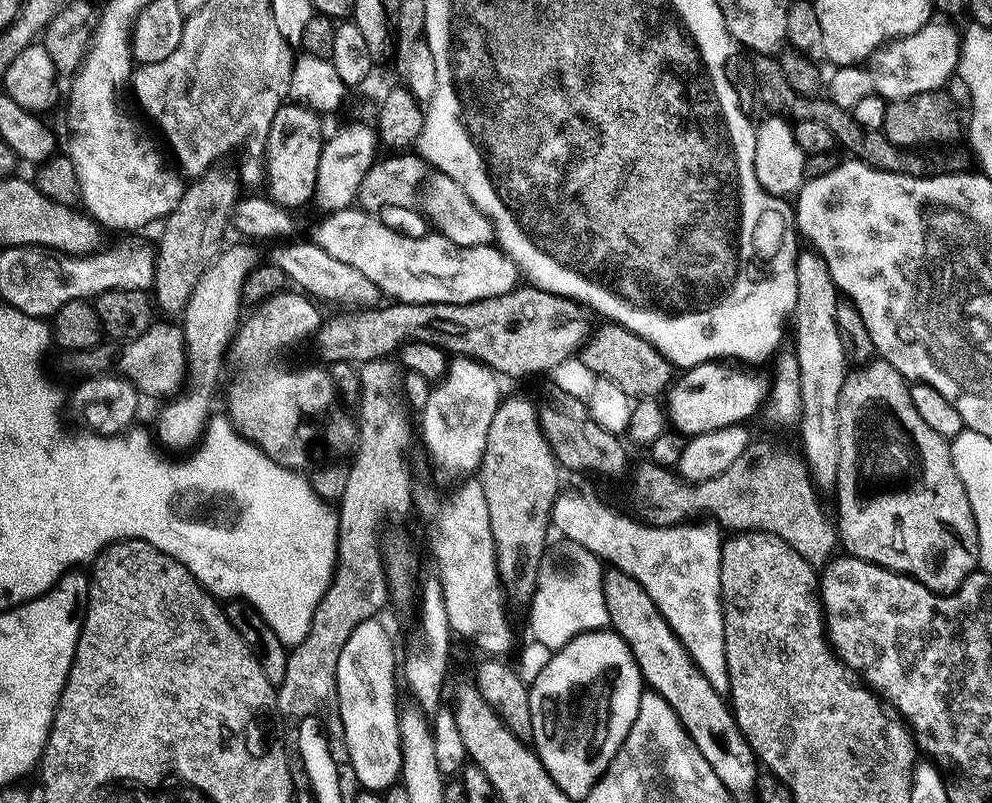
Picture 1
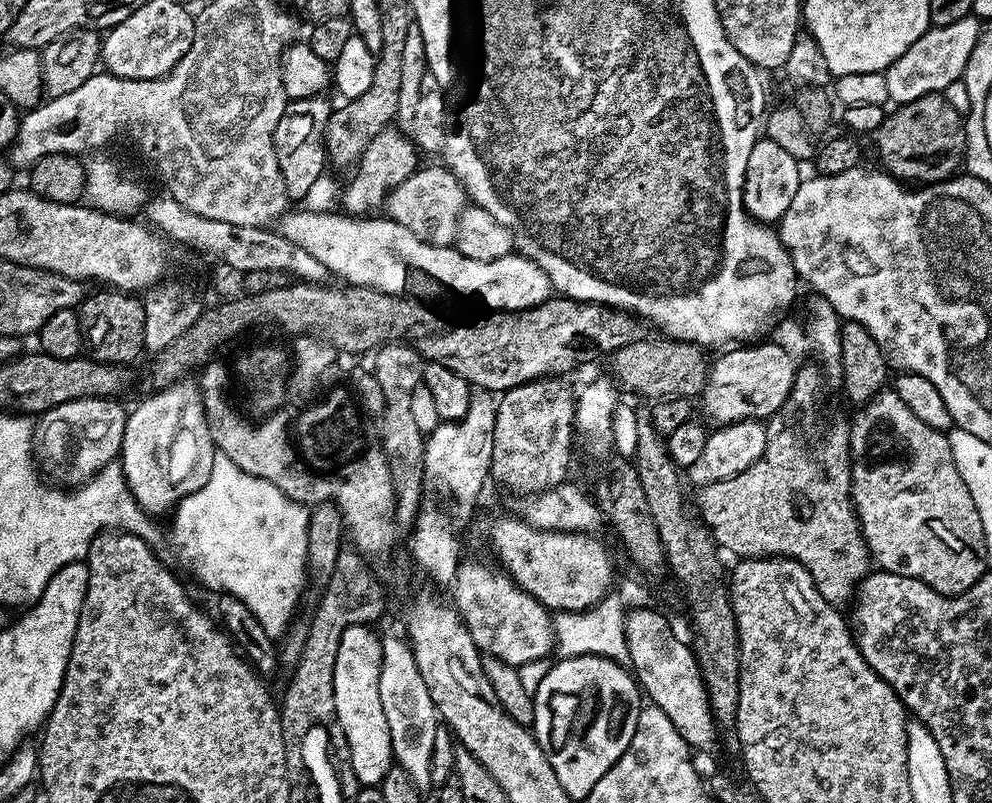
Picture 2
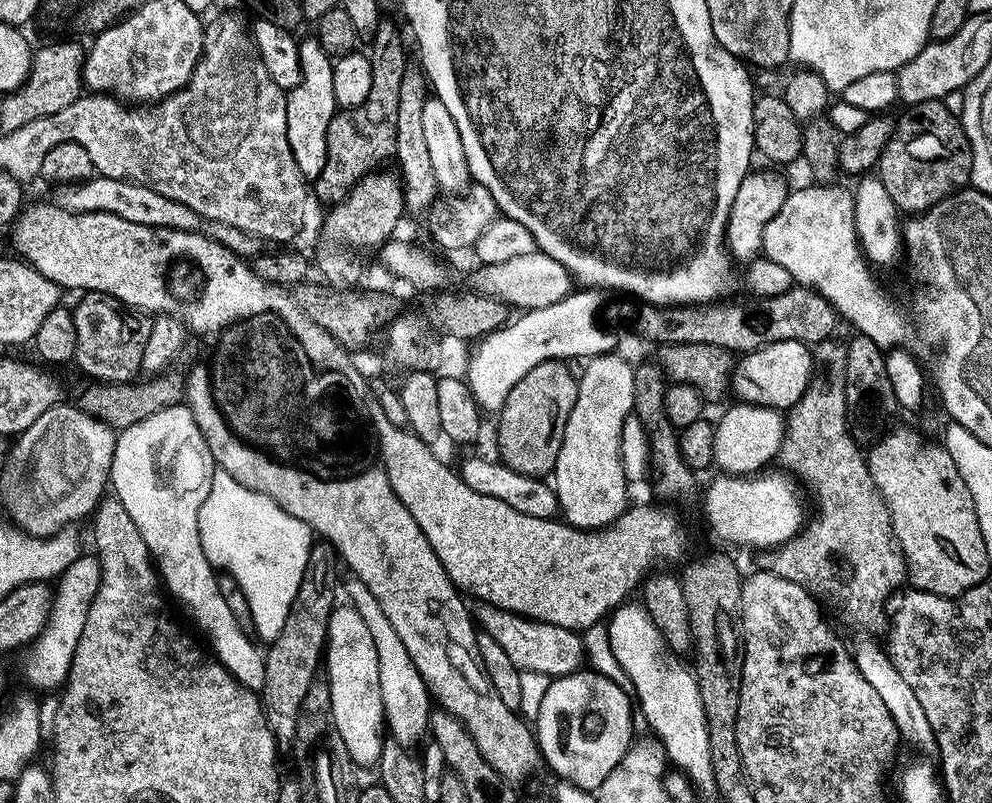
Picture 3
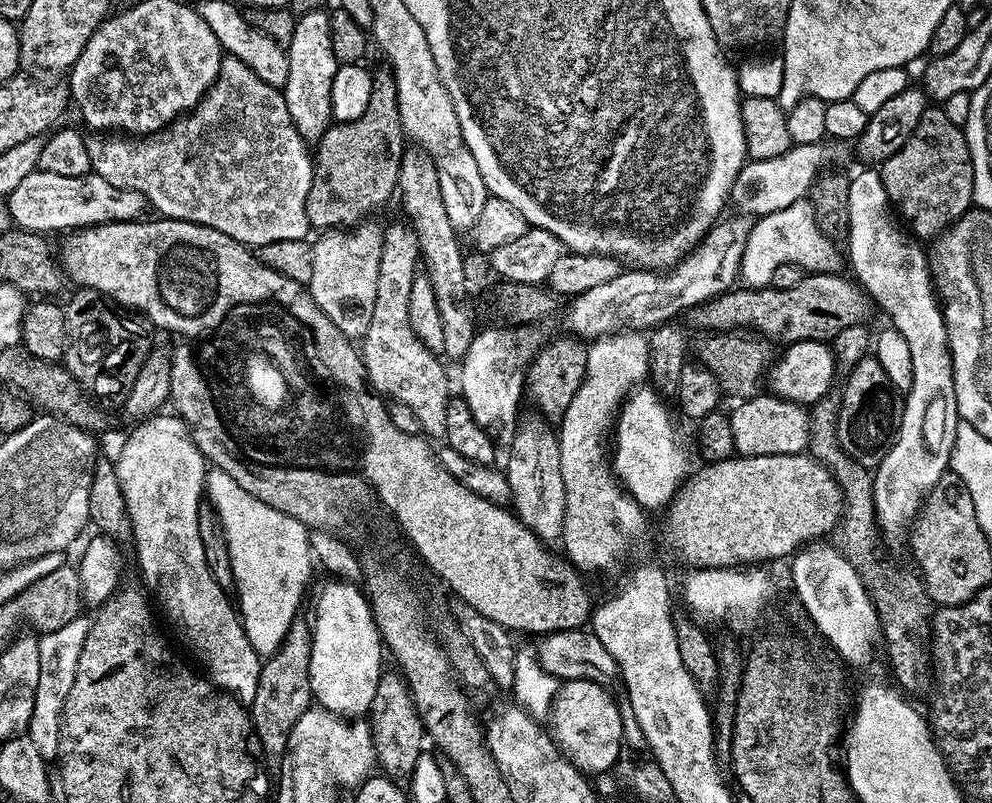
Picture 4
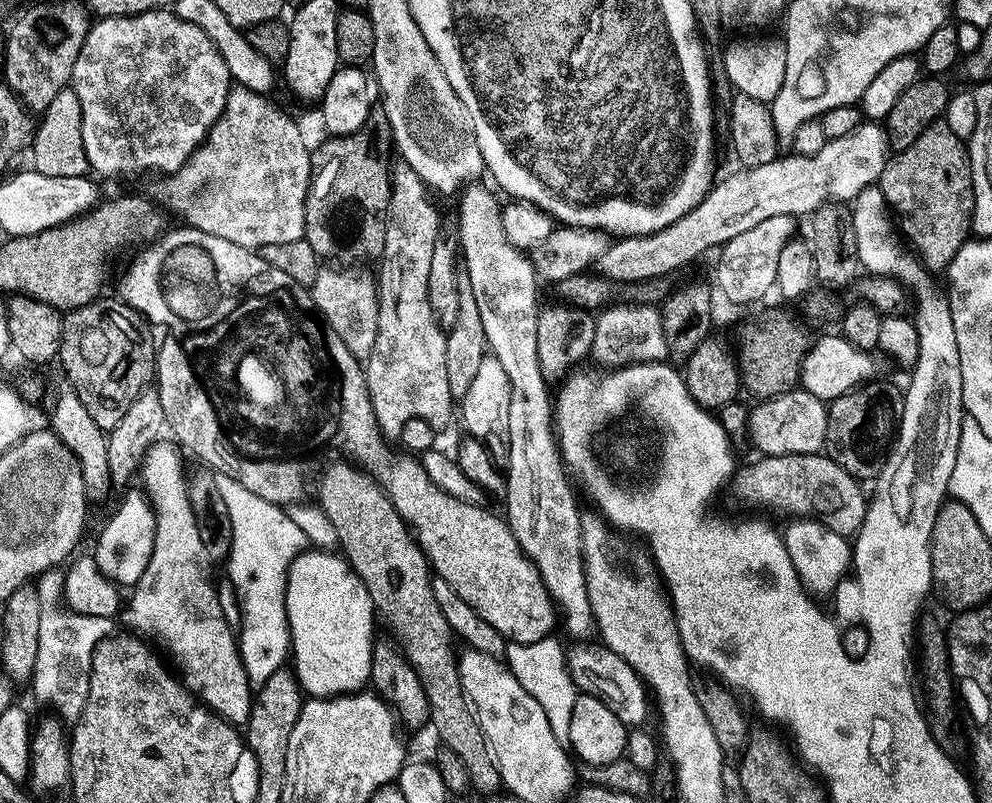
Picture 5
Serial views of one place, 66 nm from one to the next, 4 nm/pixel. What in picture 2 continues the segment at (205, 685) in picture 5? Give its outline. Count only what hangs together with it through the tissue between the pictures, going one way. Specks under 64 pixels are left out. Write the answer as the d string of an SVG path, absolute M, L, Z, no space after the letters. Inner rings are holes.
M184 382L155 393L151 402L136 412L134 410L128 417L120 464L138 505L152 516L166 513L170 506L175 507L181 501L182 492L178 488L182 484L190 492L202 490L213 472L218 449L207 418L202 388L196 382L189 384Z

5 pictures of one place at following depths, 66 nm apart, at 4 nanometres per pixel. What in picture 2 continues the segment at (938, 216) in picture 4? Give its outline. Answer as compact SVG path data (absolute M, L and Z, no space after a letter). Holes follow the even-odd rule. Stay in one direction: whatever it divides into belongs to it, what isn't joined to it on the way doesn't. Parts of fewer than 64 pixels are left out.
M937 94L934 96L927 96L926 98L918 98L918 102L910 102L909 104L899 105L895 109L896 113L885 115L884 125L876 131L874 137L874 143L876 143L876 148L880 151L880 160L884 163L882 166L883 171L891 176L893 179L897 181L903 182L908 186L929 186L941 184L944 181L948 181L953 179L957 175L956 172L959 168L963 169L966 164L966 157L968 155L968 125L966 123L965 117L960 115L957 110L955 110L954 106L950 106L950 102L947 101L947 98L943 96L943 94Z

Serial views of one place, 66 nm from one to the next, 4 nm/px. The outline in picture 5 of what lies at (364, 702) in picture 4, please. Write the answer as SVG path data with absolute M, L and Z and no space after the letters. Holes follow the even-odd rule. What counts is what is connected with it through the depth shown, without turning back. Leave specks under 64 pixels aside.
M308 550L296 557L288 572L286 590L288 629L292 632L291 655L296 660L294 675L309 697L331 698L359 693L369 687L372 679L372 650L378 617L372 595L360 581L359 574L343 555Z

